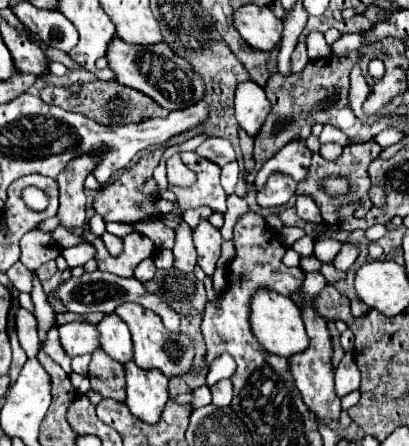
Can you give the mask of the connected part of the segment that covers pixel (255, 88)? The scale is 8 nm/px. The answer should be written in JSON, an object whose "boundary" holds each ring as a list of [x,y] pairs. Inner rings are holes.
{"boundary":[[[254,81],[240,83],[236,89],[234,105],[236,105],[236,119],[238,119],[240,127],[250,137],[256,137],[262,127],[262,121],[270,113],[270,101],[268,101],[264,89],[260,85],[256,85]]]}

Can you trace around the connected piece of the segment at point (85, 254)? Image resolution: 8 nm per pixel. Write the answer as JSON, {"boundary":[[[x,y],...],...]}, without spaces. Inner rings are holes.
{"boundary":[[[86,243],[86,245],[76,245],[76,247],[70,247],[70,249],[64,249],[62,251],[62,257],[66,259],[66,263],[68,263],[68,267],[80,267],[80,265],[84,265],[88,259],[92,259],[94,257],[94,247],[90,245],[90,243]]]}

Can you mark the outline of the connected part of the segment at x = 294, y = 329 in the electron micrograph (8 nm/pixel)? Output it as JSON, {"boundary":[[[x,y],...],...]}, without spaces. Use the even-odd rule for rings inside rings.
{"boundary":[[[260,289],[252,297],[250,323],[252,323],[254,335],[264,345],[264,349],[274,355],[280,355],[280,357],[290,357],[290,355],[298,355],[298,353],[306,351],[306,345],[310,341],[310,337],[306,335],[306,327],[302,323],[300,309],[294,305],[294,301],[290,297],[278,295],[268,289]]]}

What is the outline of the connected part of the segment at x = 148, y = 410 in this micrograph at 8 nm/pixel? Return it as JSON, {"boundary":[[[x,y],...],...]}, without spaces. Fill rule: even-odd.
{"boundary":[[[126,363],[126,405],[136,419],[144,423],[158,423],[164,405],[170,399],[168,379],[160,371],[142,371],[136,363]]]}

